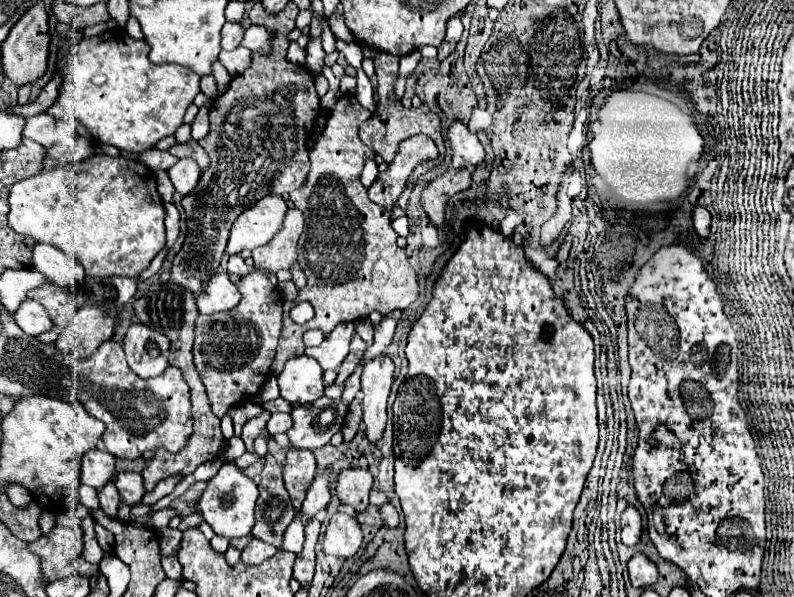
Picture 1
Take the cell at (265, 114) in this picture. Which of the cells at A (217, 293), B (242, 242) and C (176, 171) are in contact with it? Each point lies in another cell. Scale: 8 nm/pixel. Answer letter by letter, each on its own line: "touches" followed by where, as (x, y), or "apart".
A: touches (205, 284)
B: touches (246, 210)
C: touches (196, 184)

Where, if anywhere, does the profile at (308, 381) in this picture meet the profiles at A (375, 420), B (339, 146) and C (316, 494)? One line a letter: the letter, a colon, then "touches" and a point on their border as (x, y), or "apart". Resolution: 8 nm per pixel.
A: apart
B: touches (288, 360)
C: apart

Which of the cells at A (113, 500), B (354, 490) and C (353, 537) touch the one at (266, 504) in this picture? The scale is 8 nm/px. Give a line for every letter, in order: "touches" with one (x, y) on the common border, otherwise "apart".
A: apart
B: apart
C: apart

